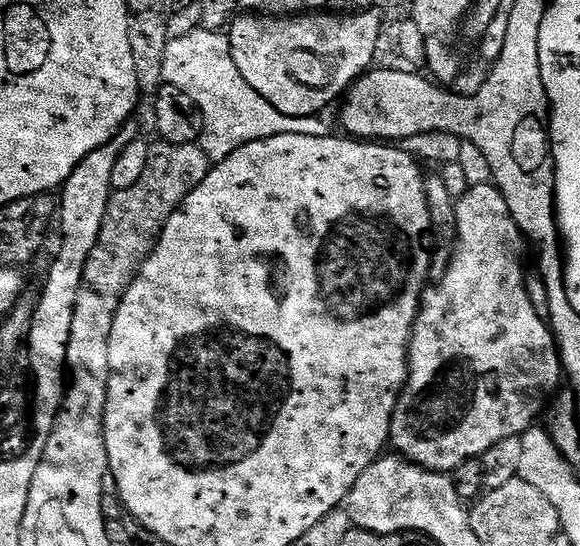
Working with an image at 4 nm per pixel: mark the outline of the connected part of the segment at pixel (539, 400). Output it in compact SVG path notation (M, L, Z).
M488 184L470 186L466 194L456 199L457 209L457 242L449 267L440 277L438 286L430 285L421 296L421 304L417 311L417 319L413 325L413 339L409 341L409 377L405 380L405 387L401 389L401 395L397 397L397 403L393 409L393 419L389 429L389 442L394 446L400 457L421 466L425 470L438 472L451 472L459 464L463 464L469 458L480 458L491 448L491 444L499 444L499 440L515 438L525 433L542 417L551 396L558 393L563 382L563 367L561 365L561 351L557 348L557 340L553 337L553 331L546 319L535 312L535 304L531 304L531 296L527 296L527 284L525 283L526 263L521 263L521 242L523 235L517 222L511 216L511 208L507 208L507 200L500 194L497 187Z

